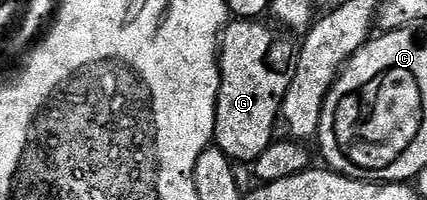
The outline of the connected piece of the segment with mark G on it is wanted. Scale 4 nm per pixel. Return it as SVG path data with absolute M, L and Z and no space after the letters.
M236 19L224 26L224 32L220 39L220 48L218 50L218 64L220 67L220 90L218 91L218 99L216 100L216 135L214 138L215 148L221 149L226 156L234 163L241 163L240 161L248 161L254 163L262 155L268 147L274 142L277 136L276 125L278 129L278 122L281 120L280 108L286 99L286 91L290 91L290 83L294 83L294 71L296 64L300 58L301 42L296 41L284 29L275 29L272 25L263 25L265 22L260 19Z

